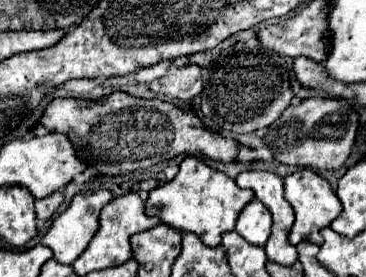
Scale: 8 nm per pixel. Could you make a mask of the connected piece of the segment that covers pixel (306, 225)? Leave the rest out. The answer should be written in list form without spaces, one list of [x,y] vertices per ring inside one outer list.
[[[302,169],[302,171],[296,171],[284,179],[284,189],[286,189],[286,201],[292,205],[292,209],[296,213],[296,221],[294,221],[294,227],[288,237],[290,243],[298,245],[300,241],[310,241],[310,243],[322,245],[320,229],[328,227],[340,215],[340,209],[342,209],[330,183],[326,179],[322,179],[320,175],[316,175],[314,171]]]

